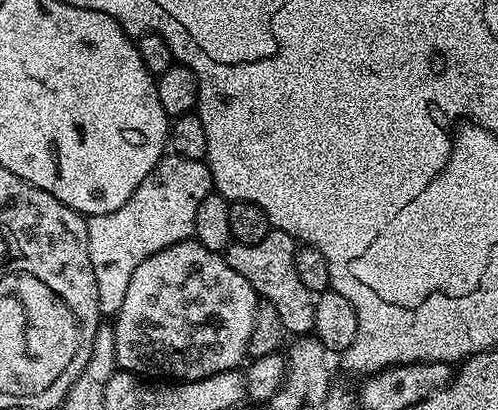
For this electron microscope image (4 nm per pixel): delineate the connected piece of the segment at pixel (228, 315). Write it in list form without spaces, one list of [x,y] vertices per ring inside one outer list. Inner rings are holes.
[[[194,240],[173,244],[153,256],[149,256],[149,260],[141,260],[141,264],[137,264],[137,272],[133,272],[133,280],[129,280],[125,300],[121,300],[121,308],[113,318],[115,365],[120,371],[131,371],[136,376],[146,376],[151,380],[178,380],[180,382],[199,381],[202,378],[213,376],[215,373],[236,369],[240,365],[238,362],[242,358],[248,357],[247,345],[253,332],[256,305],[255,289],[249,284],[249,280],[245,280],[245,276],[241,276],[241,272],[233,272],[233,268],[229,268],[226,257],[222,253],[205,248],[200,242]]]

